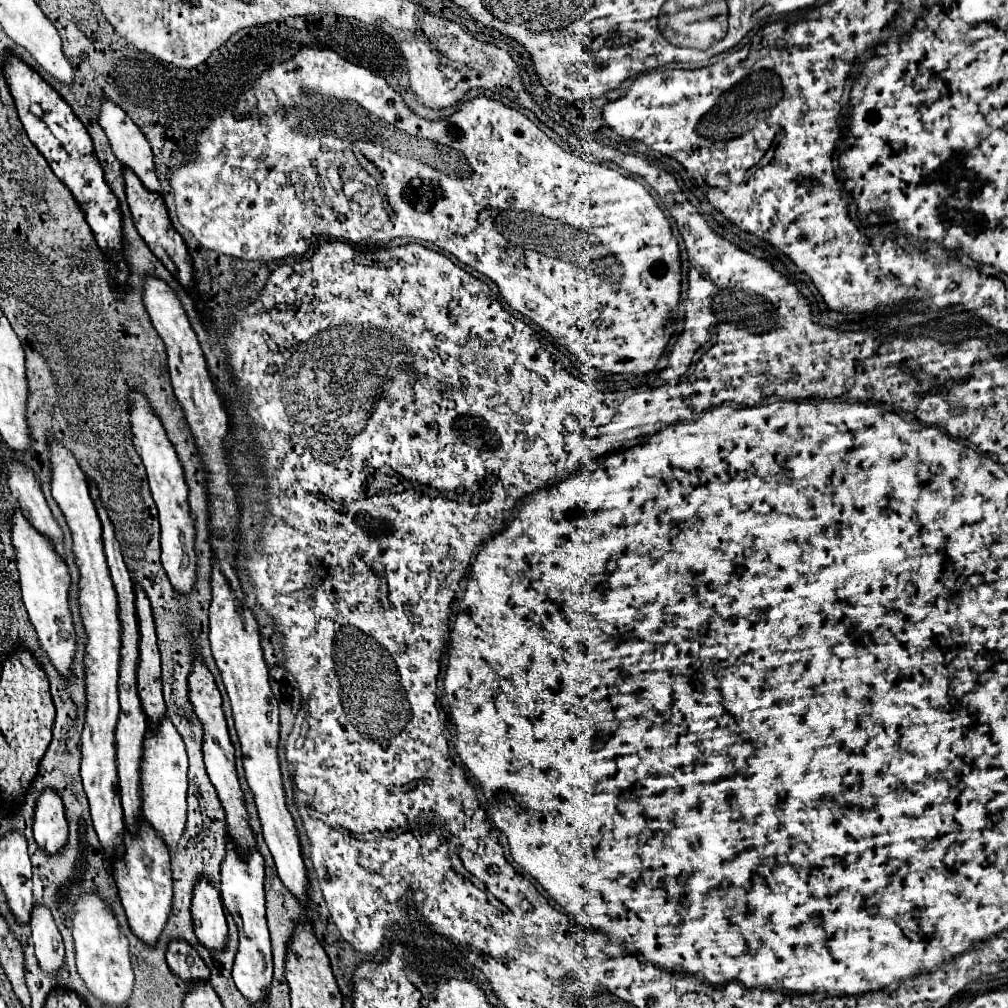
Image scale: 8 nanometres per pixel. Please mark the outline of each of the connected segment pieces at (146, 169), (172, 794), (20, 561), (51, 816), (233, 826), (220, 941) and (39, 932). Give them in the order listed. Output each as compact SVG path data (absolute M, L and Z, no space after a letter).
M104 98L98 114L98 124L104 128L114 156L126 168L132 168L148 190L162 192L154 172L152 148L140 128L128 118L128 114L116 102Z
M168 716L160 722L160 730L156 734L144 736L144 758L140 768L140 786L142 786L142 802L144 802L144 818L152 824L152 828L162 836L170 850L176 848L186 824L186 790L188 790L188 758L184 750L184 742L180 734L174 730Z
M20 510L12 514L12 546L16 552L16 566L20 574L20 590L22 602L30 616L30 622L36 628L40 644L56 670L62 676L70 674L74 650L76 650L76 634L72 616L68 610L68 588L70 588L70 574L64 560L56 554L52 542L40 534Z
M46 788L34 808L34 838L40 848L54 854L60 852L68 840L68 822L64 818L64 804L56 790Z
M196 656L194 662L192 662L192 670L190 670L190 676L188 676L188 694L190 694L190 702L194 706L194 714L198 716L198 720L202 722L202 728L204 728L204 764L208 768L208 776L212 780L212 784L216 786L218 796L222 800L222 806L226 810L228 834L240 846L240 852L248 852L248 850L256 848L256 842L254 842L252 830L248 826L248 812L244 808L244 798L242 798L242 790L240 790L240 784L238 784L236 768L234 768L234 746L232 746L230 736L228 736L220 692L214 684L214 678L212 678L210 670L204 666L200 656Z
M200 876L192 892L192 922L198 940L212 950L222 950L228 938L224 904L220 902L220 890Z
M34 904L32 908L32 918L30 918L30 928L32 928L32 940L36 948L36 958L40 966L52 974L64 964L64 944L62 936L56 928L56 922L46 906Z

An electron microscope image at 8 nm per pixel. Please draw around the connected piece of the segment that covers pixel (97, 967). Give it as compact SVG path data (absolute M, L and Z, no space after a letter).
M82 892L76 900L72 934L76 946L76 966L88 990L110 1006L122 1006L124 1002L128 1002L134 984L134 972L128 954L128 938L122 934L108 902L98 892Z

